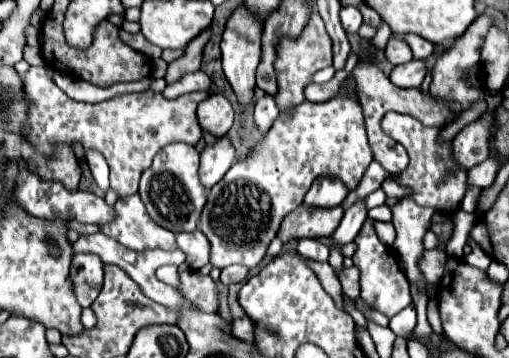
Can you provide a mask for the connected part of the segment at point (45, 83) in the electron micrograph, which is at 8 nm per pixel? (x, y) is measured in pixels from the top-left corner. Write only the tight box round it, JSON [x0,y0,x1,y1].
[23,66,209,196]

